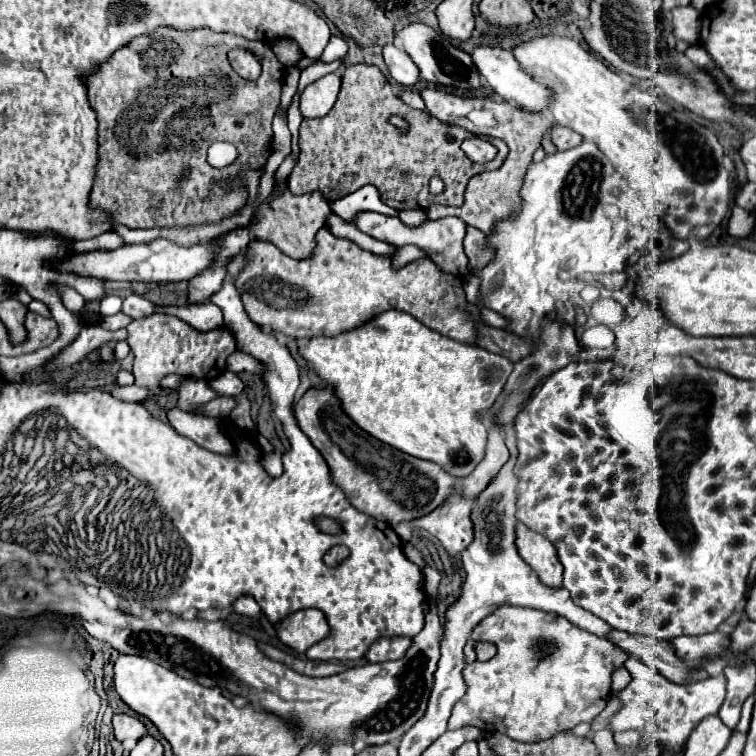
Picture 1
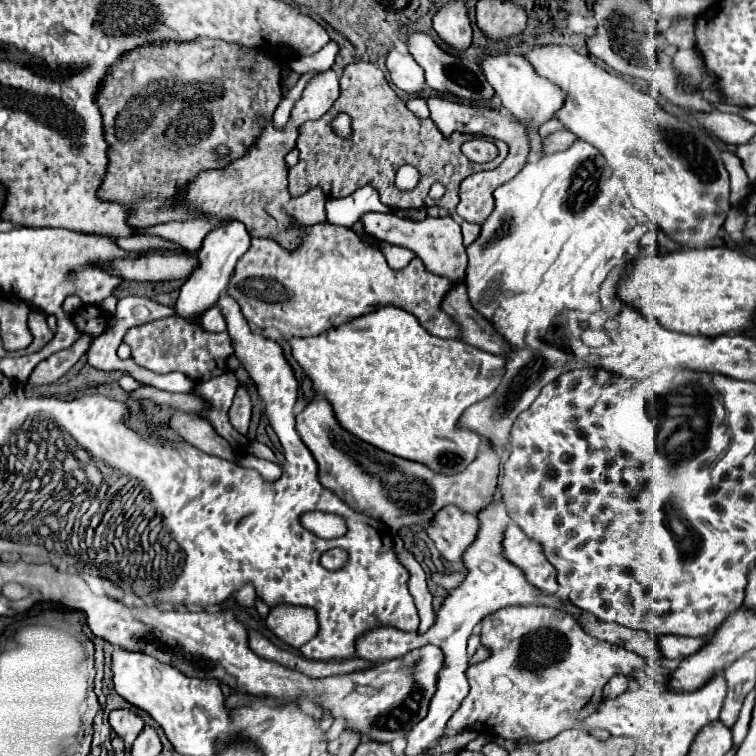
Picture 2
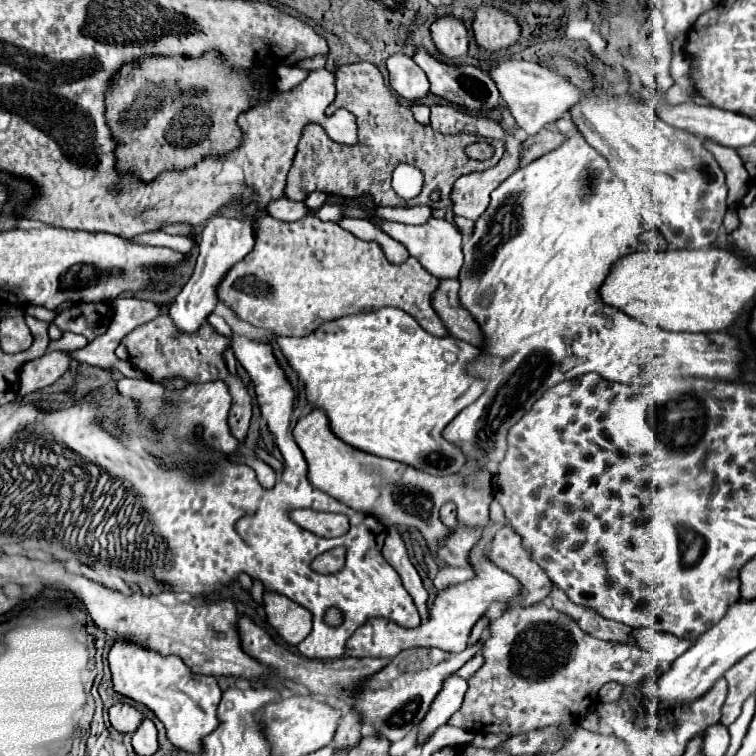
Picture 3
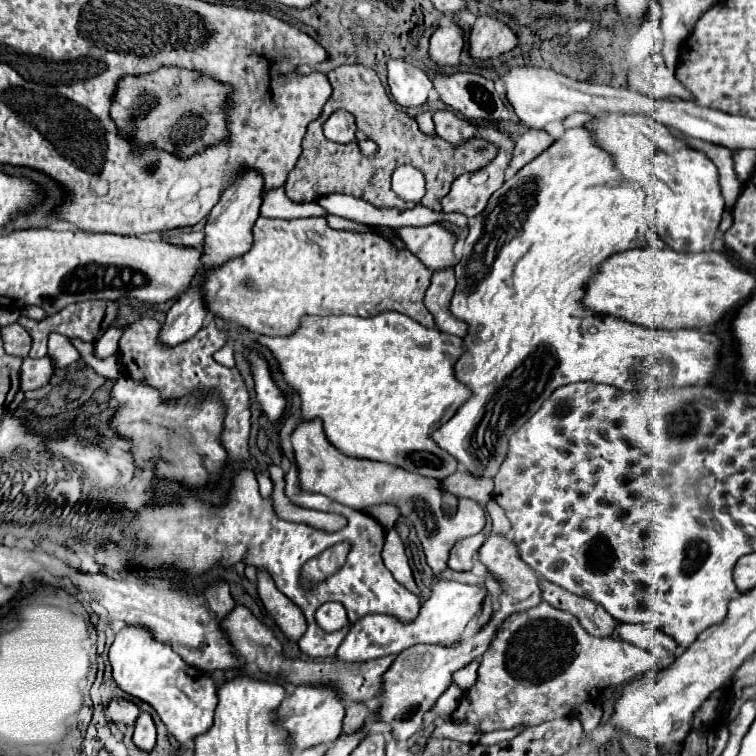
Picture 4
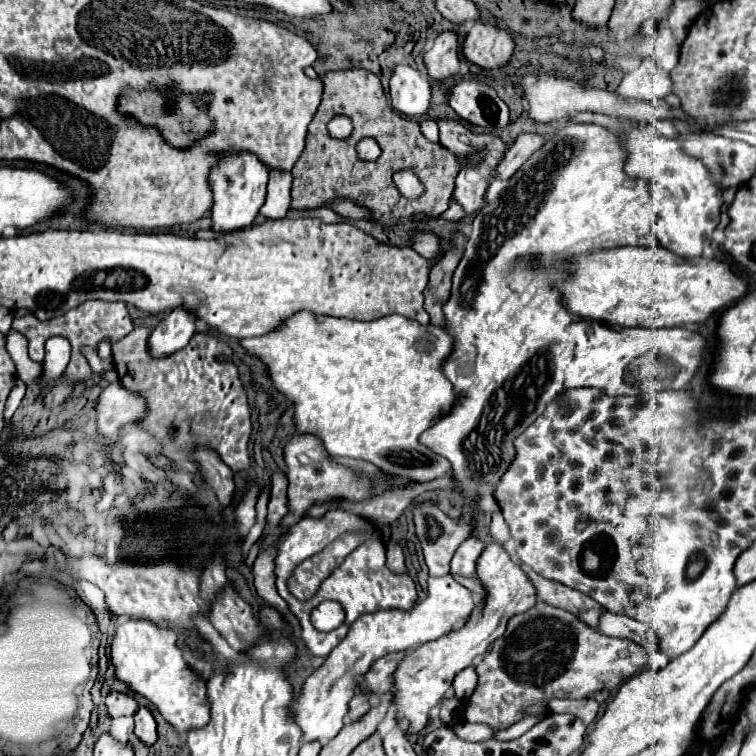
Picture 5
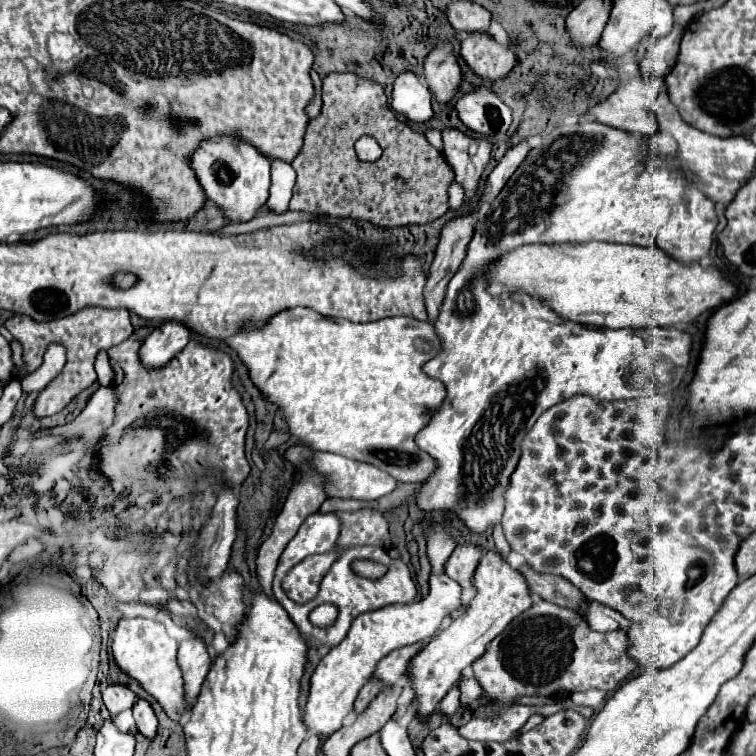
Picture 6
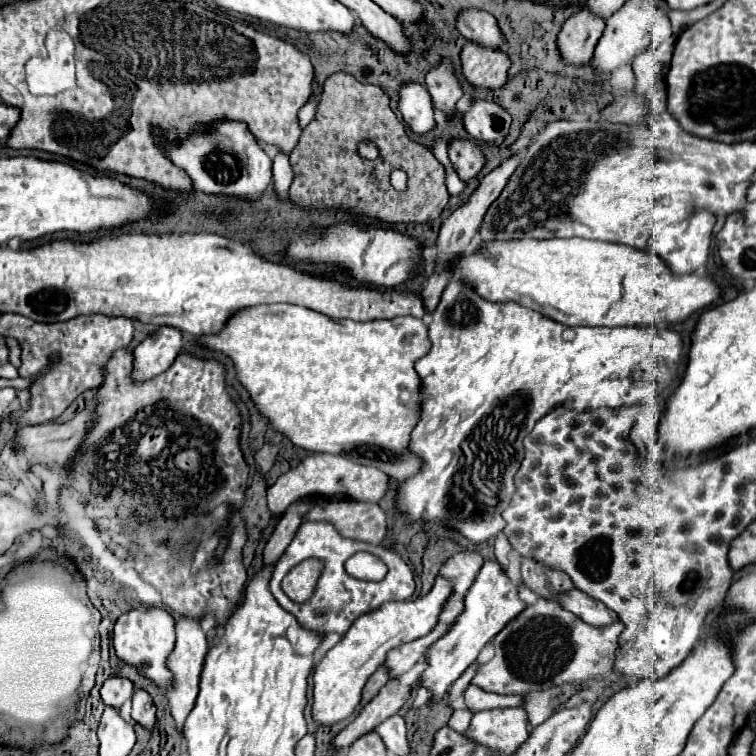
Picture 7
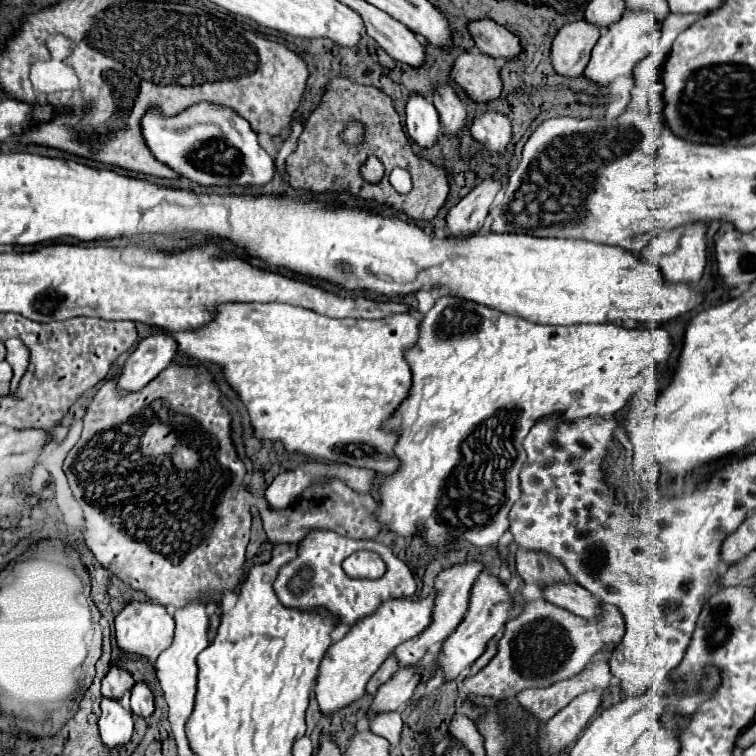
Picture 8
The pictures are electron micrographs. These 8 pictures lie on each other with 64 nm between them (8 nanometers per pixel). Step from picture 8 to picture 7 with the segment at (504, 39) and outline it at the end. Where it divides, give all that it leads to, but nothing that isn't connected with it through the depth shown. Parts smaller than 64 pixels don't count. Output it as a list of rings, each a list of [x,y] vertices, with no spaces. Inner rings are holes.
[[[468,8],[456,16],[456,28],[464,38],[472,42],[492,48],[504,48],[504,38],[500,36],[496,18],[488,12]]]

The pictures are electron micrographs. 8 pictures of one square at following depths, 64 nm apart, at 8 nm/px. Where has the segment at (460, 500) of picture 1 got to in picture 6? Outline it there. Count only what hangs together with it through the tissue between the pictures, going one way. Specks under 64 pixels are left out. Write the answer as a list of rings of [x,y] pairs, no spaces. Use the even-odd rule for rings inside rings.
[[[460,544],[452,558],[446,562],[446,574],[450,578],[454,578],[456,582],[460,582],[460,586],[470,586],[472,584],[472,576],[474,576],[474,570],[480,562],[480,556],[484,554],[482,546],[476,546],[476,544]]]

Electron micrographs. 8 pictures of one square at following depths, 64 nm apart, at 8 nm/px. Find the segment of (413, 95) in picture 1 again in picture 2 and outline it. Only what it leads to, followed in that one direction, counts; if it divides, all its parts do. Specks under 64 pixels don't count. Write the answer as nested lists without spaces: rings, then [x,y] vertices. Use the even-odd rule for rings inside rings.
[[[410,96],[410,98],[406,100],[406,106],[408,106],[416,116],[420,116],[420,118],[426,118],[426,116],[428,116],[426,100],[420,98],[420,96]]]

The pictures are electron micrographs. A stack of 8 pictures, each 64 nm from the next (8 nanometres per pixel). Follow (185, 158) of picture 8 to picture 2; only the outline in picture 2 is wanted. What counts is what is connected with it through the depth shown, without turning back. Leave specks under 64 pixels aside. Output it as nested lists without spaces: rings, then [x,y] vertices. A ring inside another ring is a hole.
[[[230,222],[222,228],[216,228],[212,230],[206,238],[204,238],[204,244],[200,248],[200,266],[192,272],[192,276],[184,282],[182,290],[180,290],[180,298],[176,302],[176,312],[178,316],[190,320],[190,322],[196,322],[198,314],[204,312],[206,308],[214,306],[218,296],[226,290],[228,286],[228,280],[234,272],[234,266],[238,262],[238,258],[250,248],[250,234],[248,230],[244,228],[244,224],[240,222]]]

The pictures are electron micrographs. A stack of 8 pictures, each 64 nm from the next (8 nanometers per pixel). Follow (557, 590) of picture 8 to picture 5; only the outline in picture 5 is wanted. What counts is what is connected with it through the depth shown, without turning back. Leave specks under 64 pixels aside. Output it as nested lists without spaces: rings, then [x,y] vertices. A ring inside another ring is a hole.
[[[604,612],[604,616],[600,618],[600,626],[598,630],[606,636],[614,636],[614,638],[628,638],[634,640],[636,644],[642,644],[648,636],[648,626],[636,620],[630,620],[626,616],[618,616],[612,612]]]

